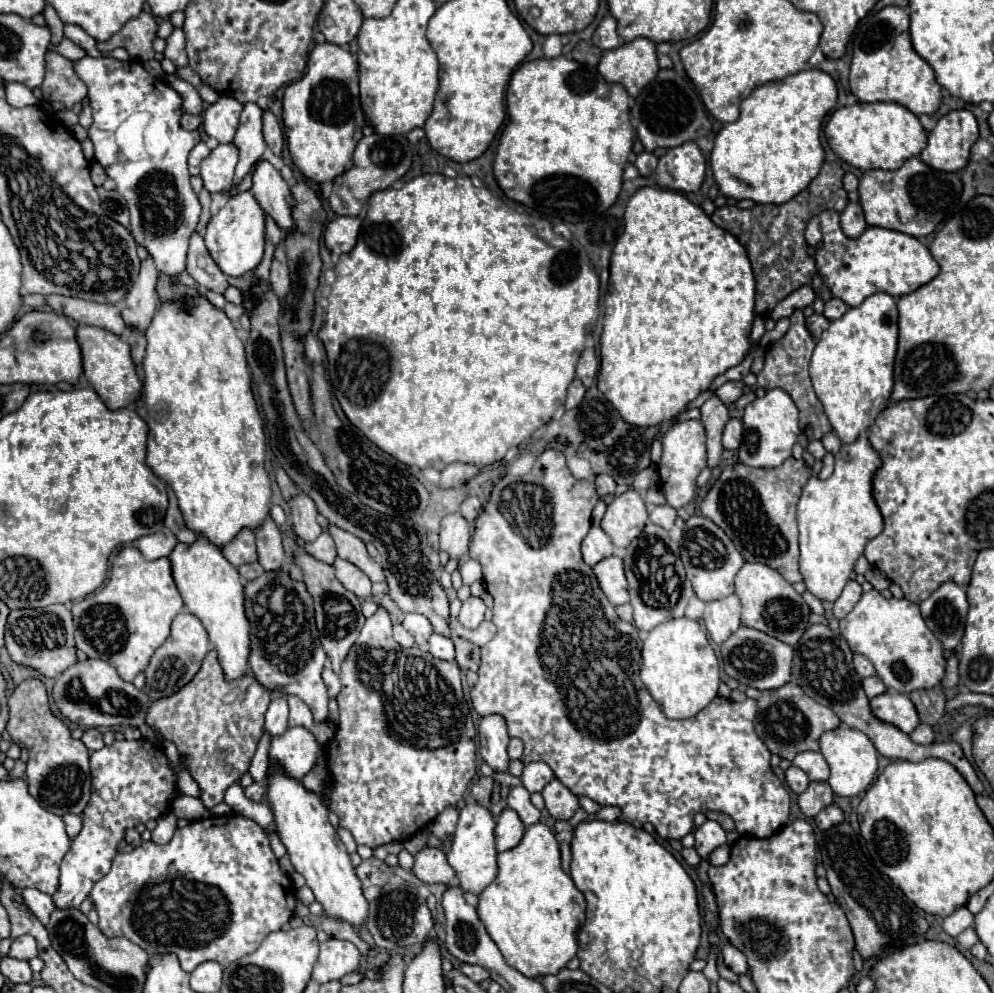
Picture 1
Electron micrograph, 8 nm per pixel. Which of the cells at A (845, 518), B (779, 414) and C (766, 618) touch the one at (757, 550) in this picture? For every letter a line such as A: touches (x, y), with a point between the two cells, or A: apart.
A: touches (798, 530)
B: touches (764, 467)
C: touches (772, 569)

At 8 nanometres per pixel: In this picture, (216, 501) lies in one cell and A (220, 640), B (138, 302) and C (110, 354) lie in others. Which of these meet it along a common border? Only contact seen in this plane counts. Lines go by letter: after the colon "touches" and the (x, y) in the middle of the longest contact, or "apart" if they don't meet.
A: touches (210, 542)
B: touches (153, 317)
C: touches (142, 385)

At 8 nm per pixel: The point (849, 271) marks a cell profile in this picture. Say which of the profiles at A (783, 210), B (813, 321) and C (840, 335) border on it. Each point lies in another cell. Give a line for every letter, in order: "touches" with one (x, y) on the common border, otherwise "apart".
A: touches (812, 217)
B: apart
C: touches (871, 295)

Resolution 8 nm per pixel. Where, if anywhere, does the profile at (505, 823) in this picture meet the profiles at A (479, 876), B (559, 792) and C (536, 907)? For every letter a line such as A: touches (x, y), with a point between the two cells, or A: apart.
A: touches (494, 835)
B: apart
C: touches (515, 845)

